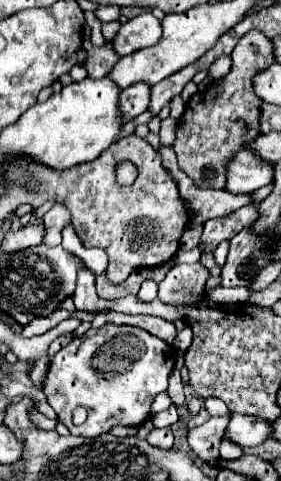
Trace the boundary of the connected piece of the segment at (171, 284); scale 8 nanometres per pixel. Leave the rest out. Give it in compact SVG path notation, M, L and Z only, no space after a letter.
M176 264L170 268L166 278L158 284L158 298L162 302L192 302L204 292L204 284L210 278L210 270L202 264Z

